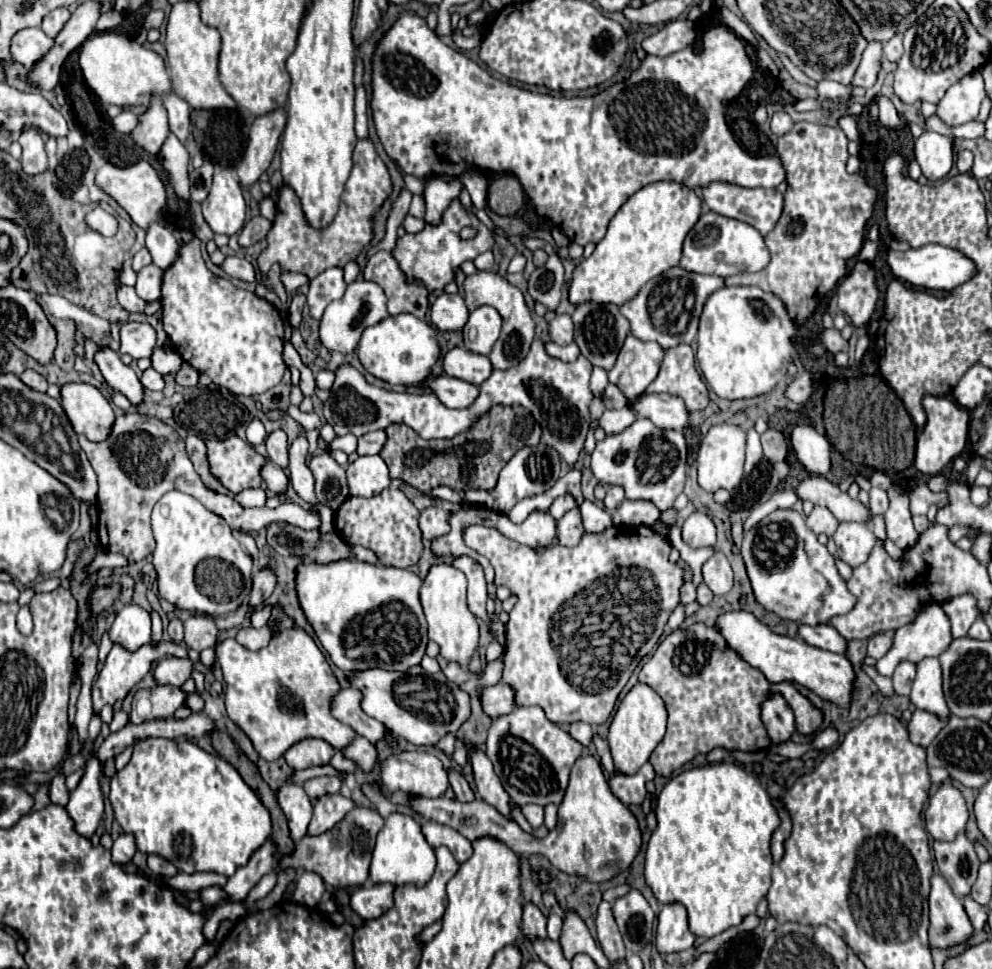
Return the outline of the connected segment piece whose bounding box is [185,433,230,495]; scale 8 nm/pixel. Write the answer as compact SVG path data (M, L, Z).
M190 433L185 439L186 451L194 463L194 469L196 473L200 475L200 479L204 481L204 485L214 491L214 493L222 493L222 495L230 495L230 491L226 491L208 471L208 463L206 463L206 445L204 441L196 435L196 433Z

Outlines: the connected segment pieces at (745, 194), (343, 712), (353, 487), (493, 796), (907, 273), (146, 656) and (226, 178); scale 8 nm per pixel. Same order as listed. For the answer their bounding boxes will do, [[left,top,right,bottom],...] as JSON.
[[702,181,782,235],[330,687,386,743],[346,455,390,497],[470,749,512,817],[886,245,974,291],[92,641,188,713],[202,166,246,237]]

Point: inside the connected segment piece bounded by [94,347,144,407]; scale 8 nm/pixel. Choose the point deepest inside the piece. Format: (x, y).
(120, 377)

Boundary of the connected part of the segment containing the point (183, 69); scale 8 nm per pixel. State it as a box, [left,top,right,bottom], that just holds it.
[164,1,236,109]

